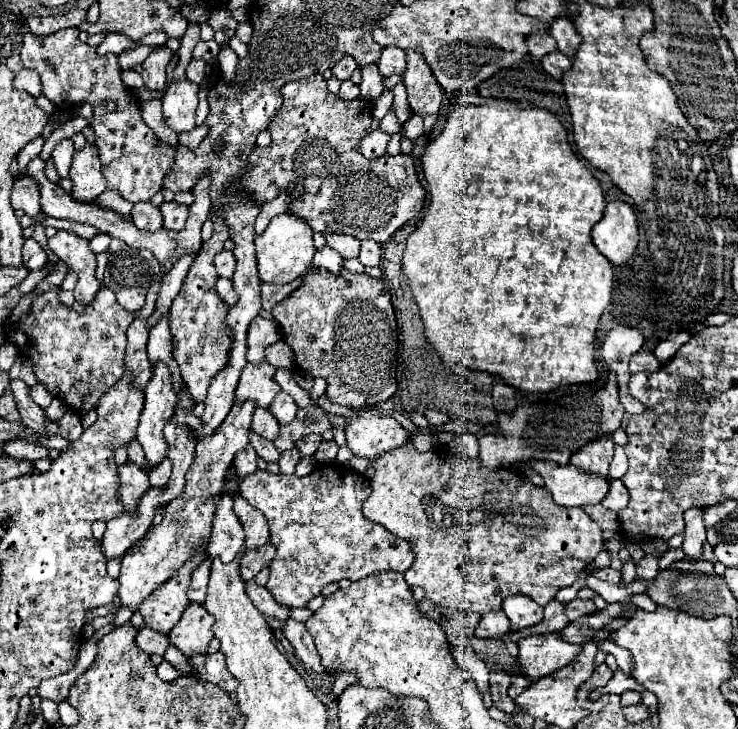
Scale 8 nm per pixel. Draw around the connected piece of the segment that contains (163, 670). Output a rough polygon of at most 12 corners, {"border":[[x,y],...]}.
{"border":[[166,661],[157,665],[158,676],[173,681],[183,675]]}

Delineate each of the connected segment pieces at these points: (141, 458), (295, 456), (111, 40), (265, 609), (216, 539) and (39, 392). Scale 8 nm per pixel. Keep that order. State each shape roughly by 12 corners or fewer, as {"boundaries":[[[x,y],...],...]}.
{"boundaries":[[[138,440],[128,444],[128,462],[138,464],[144,472],[150,470],[146,464],[142,446]],[[296,448],[282,452],[278,460],[282,474],[294,474],[300,460]],[[118,32],[106,34],[98,54],[120,54],[136,48],[132,40]],[[246,584],[246,594],[262,614],[280,622],[290,608],[278,604],[266,588]],[[214,496],[208,554],[224,562],[244,546],[232,496]],[[40,382],[30,388],[30,396],[40,408],[48,408],[52,398]]]}

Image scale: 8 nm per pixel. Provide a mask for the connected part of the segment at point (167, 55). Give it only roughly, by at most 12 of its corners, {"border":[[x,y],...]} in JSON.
{"border":[[158,46],[142,62],[148,88],[166,86],[166,68],[172,60],[168,46]]}

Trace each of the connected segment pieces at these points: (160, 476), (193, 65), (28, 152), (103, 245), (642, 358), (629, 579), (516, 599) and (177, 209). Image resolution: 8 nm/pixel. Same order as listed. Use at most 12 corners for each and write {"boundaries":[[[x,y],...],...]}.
{"boundaries":[[[170,458],[150,470],[150,484],[164,488],[172,474]],[[191,60],[186,77],[200,85],[205,76],[206,62]],[[38,136],[20,150],[18,178],[24,176],[26,164],[40,154],[44,138]],[[98,232],[90,238],[90,250],[104,252],[108,250],[108,234]],[[636,352],[630,358],[630,372],[656,372],[660,360],[652,352]],[[624,562],[622,582],[628,586],[636,580],[636,562]],[[528,596],[502,604],[512,630],[542,622],[544,608]],[[178,202],[160,206],[164,228],[182,230],[188,206]]]}

